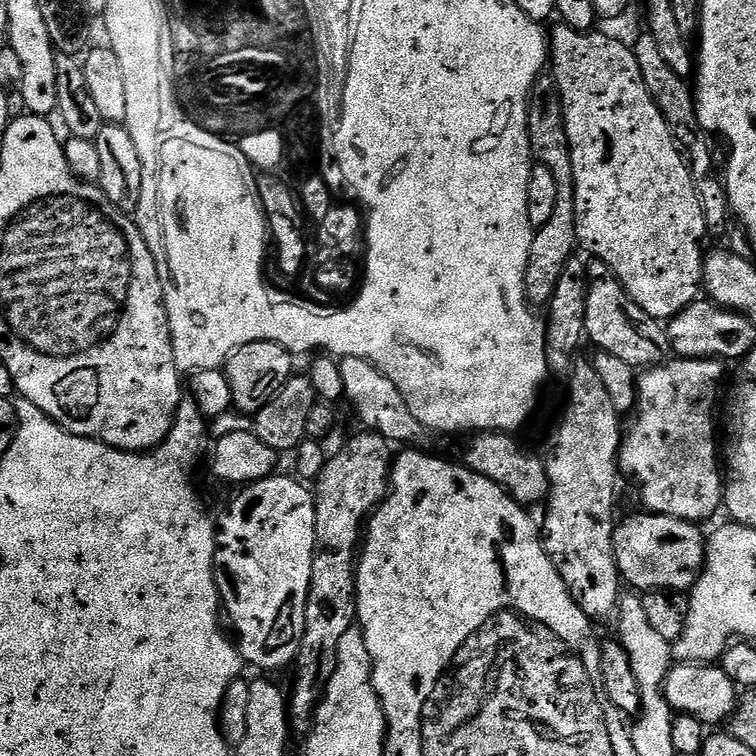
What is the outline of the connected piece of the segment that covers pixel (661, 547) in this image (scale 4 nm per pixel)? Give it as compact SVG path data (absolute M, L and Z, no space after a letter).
M648 512L644 516L628 516L615 525L612 534L612 545L618 562L618 570L623 583L629 589L641 593L671 592L684 594L693 588L700 571L704 568L704 549L706 547L705 533L700 533L701 525L691 520L679 520L673 516L661 516L659 512Z

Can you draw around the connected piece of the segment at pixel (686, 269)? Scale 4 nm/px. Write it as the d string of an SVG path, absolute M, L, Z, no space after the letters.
M562 23L555 25L556 29L550 32L550 75L556 81L556 88L560 92L560 104L564 107L564 125L566 126L566 138L570 158L574 166L574 194L576 195L576 239L579 247L585 248L589 257L606 262L610 270L622 282L626 294L646 314L650 314L655 320L667 322L680 313L683 308L696 303L702 292L704 278L704 215L702 206L698 202L696 187L692 181L692 170L688 167L685 153L682 151L676 139L672 137L670 126L664 115L658 110L654 98L646 90L646 82L642 82L642 70L638 70L638 58L631 47L628 48L620 40L607 36L601 30L591 32L579 32Z

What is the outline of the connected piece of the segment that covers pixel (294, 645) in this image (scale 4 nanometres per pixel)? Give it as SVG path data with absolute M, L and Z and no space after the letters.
M273 474L256 483L241 487L232 505L218 520L214 578L220 591L223 611L236 627L240 658L245 665L265 668L272 674L275 668L293 663L300 649L306 626L306 598L310 590L310 574L316 557L316 497L311 487L291 475Z

